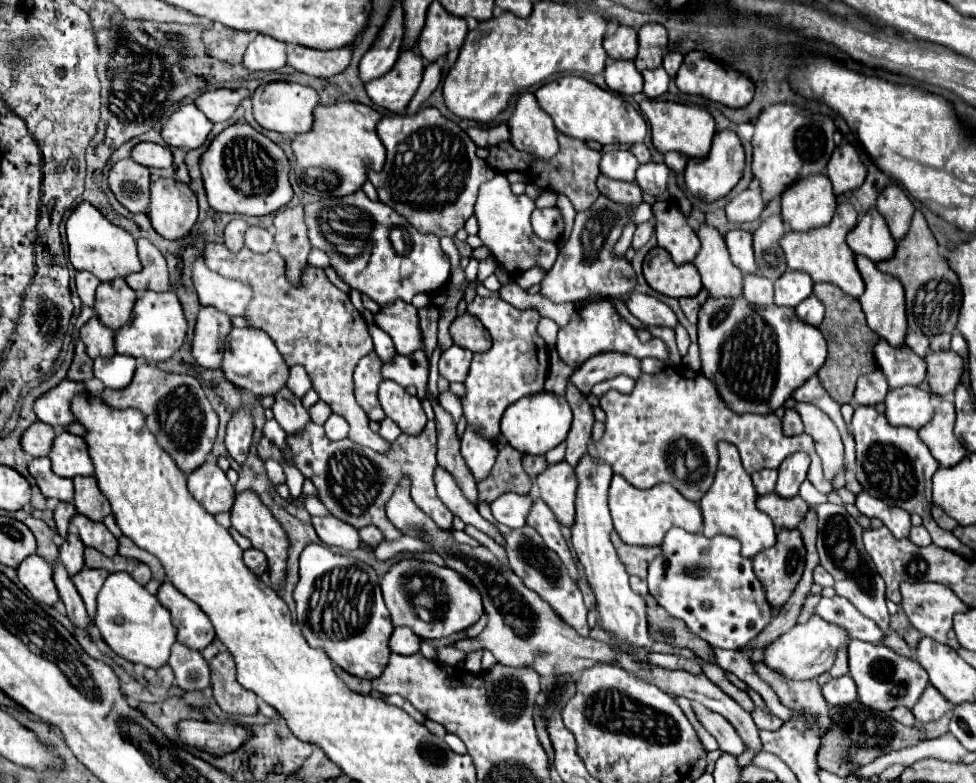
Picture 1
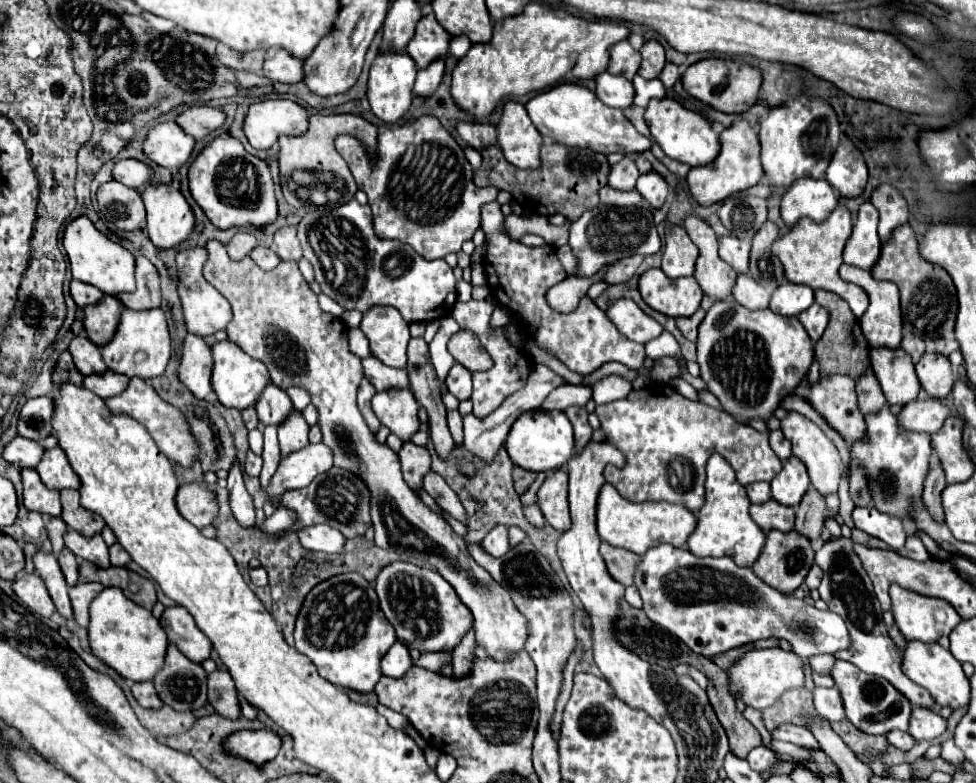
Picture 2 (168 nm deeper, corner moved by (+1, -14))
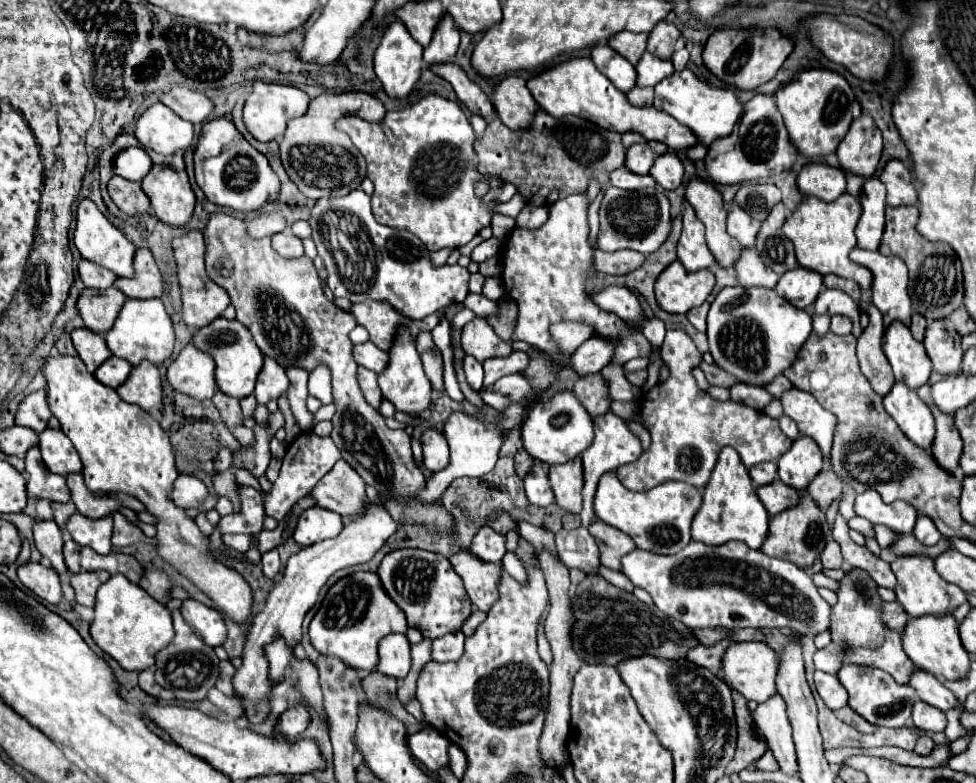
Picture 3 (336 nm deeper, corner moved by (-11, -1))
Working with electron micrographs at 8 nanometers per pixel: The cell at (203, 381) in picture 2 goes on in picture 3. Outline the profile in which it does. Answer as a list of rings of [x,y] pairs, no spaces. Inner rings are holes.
[[[189,343],[167,369],[169,385],[193,399],[211,399],[217,391],[213,381],[213,359]]]

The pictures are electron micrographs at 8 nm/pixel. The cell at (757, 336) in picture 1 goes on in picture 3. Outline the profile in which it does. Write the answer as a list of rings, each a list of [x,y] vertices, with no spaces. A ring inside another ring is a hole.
[[[725,287],[719,291],[707,313],[709,351],[715,365],[739,381],[763,387],[783,373],[795,359],[801,345],[811,335],[811,315],[789,305],[773,289],[765,287]]]

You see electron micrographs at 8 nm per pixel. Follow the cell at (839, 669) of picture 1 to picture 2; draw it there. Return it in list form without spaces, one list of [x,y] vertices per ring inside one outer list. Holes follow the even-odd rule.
[[[817,654],[817,656],[809,658],[811,670],[817,672],[817,674],[825,674],[825,676],[831,676],[833,664],[835,664],[835,656],[833,654]]]

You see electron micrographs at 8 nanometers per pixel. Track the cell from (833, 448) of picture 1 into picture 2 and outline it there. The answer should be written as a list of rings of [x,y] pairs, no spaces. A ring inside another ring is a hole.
[[[789,412],[781,420],[781,430],[783,430],[785,438],[793,444],[793,456],[797,456],[807,466],[811,484],[817,488],[817,492],[821,492],[823,496],[837,492],[839,478],[841,478],[841,456],[839,456],[835,444],[825,436],[825,432],[815,422],[801,416],[799,412]]]

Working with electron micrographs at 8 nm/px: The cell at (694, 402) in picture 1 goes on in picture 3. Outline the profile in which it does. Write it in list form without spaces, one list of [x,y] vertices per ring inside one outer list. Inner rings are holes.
[[[667,331],[661,359],[669,367],[669,379],[641,397],[639,411],[643,425],[651,433],[651,447],[641,453],[637,461],[617,469],[617,479],[627,489],[647,491],[671,479],[703,489],[711,477],[719,451],[727,445],[733,445],[733,449],[739,451],[747,469],[763,461],[777,461],[789,449],[791,439],[781,433],[777,419],[745,403],[717,401],[697,387],[691,371],[703,361],[703,357],[685,331]]]

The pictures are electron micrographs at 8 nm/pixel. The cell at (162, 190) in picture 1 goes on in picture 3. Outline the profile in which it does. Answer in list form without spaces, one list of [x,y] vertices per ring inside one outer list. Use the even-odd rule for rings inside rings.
[[[153,165],[141,181],[145,195],[151,201],[155,215],[167,225],[185,225],[195,207],[195,195],[187,173],[171,169],[169,165]]]

